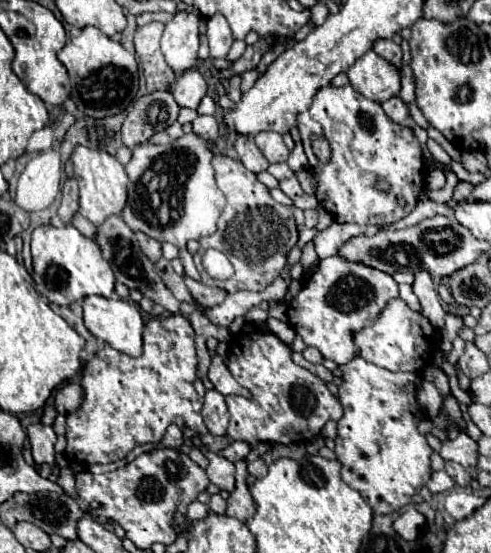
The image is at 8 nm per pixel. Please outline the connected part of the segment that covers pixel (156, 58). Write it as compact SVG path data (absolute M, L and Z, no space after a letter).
M151 21L135 33L135 51L139 55L139 67L143 69L149 93L167 91L175 83L175 71L167 65L159 47L163 27L165 25L159 21Z

